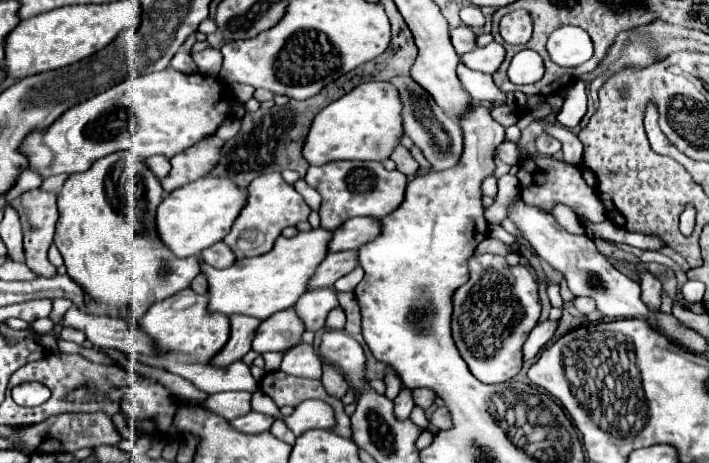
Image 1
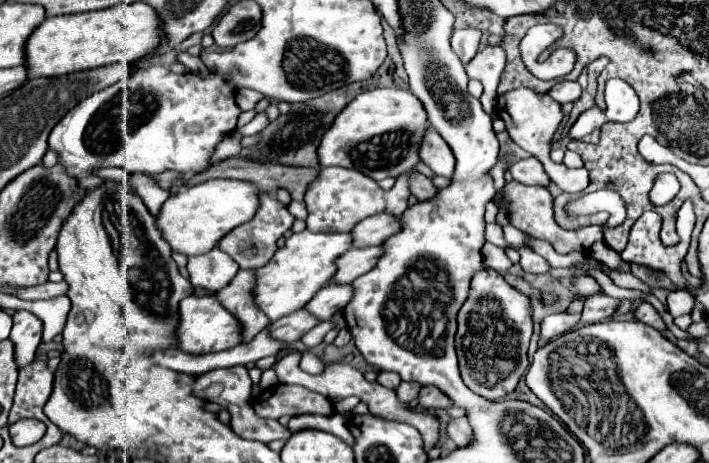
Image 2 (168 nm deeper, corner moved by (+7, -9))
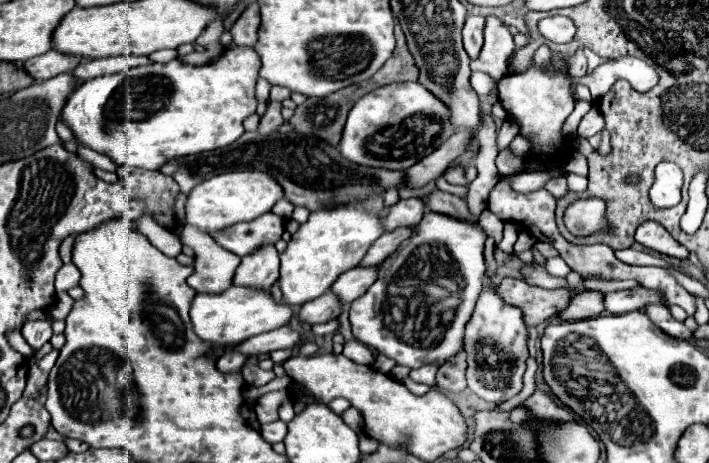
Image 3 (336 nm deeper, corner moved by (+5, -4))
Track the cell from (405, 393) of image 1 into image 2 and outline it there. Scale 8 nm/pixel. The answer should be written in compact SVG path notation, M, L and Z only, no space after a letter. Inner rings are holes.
M402 381L398 387L398 397L400 401L412 401L418 397L418 391L422 389L422 385L414 385L414 381Z

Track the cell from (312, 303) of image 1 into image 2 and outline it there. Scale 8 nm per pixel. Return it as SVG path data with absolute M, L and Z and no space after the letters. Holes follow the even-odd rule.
M330 283L312 297L312 301L306 305L306 309L310 313L314 313L318 319L328 321L334 313L342 311L350 303L350 297L354 297L354 287L352 285Z

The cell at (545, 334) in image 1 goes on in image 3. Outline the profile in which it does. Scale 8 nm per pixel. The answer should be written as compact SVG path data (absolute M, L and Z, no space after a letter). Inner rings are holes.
M584 292L576 294L570 304L564 308L564 312L558 314L562 322L576 322L576 320L586 320L586 318L598 318L604 308L600 308L600 296L602 292Z

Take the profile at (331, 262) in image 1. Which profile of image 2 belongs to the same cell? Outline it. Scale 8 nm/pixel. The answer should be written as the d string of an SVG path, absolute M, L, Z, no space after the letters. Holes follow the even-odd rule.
M362 247L362 249L350 249L348 253L344 253L336 265L338 271L334 275L334 283L352 283L356 277L360 277L362 273L368 273L370 269L374 269L374 265L378 263L378 257L382 255L382 247Z

